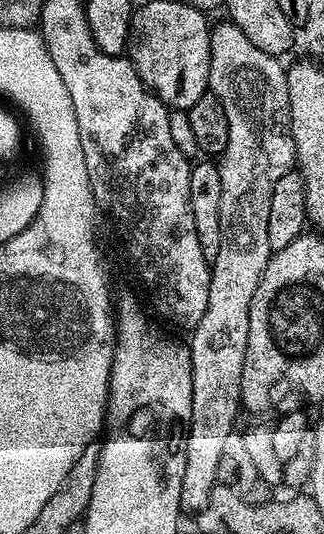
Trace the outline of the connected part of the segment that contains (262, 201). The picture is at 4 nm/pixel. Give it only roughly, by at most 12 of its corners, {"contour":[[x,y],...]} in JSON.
{"contour":[[229,21],[220,249],[188,339],[182,511],[219,486],[242,407],[268,205],[295,170],[286,67]]}

